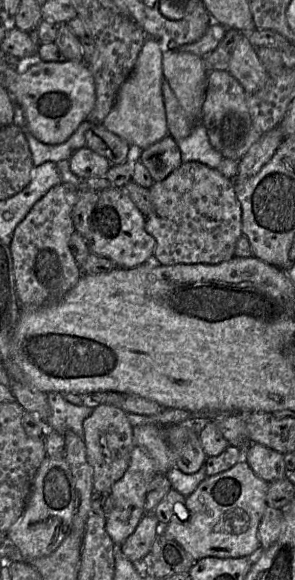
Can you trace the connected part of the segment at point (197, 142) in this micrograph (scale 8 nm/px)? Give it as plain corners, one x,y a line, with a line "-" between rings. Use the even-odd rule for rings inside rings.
196,123
189,136
175,141
181,150
182,162
197,161
216,168
224,159
211,145
207,129
202,123

